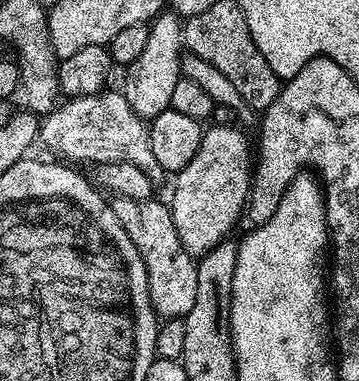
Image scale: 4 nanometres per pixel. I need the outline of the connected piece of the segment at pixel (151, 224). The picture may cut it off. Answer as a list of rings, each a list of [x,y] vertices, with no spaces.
[[[112,197],[110,203],[117,220],[121,220],[121,228],[129,232],[129,240],[133,240],[133,248],[137,248],[145,264],[151,306],[156,315],[163,320],[184,319],[189,308],[193,308],[193,300],[197,300],[197,262],[181,244],[181,236],[177,236],[170,205],[166,201],[158,202],[157,198],[129,200]]]

